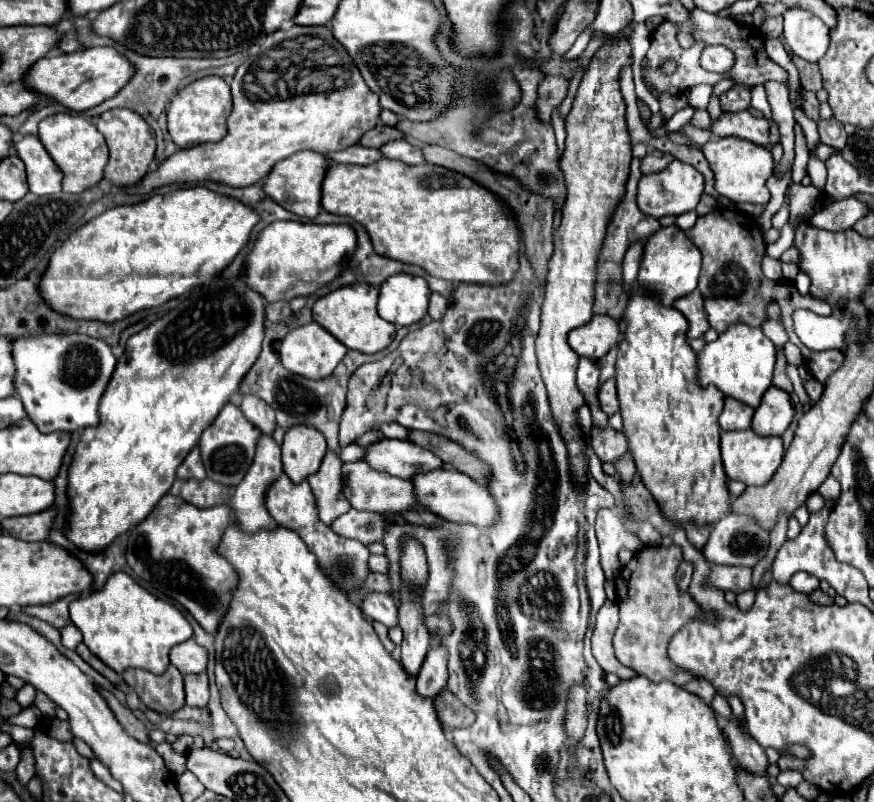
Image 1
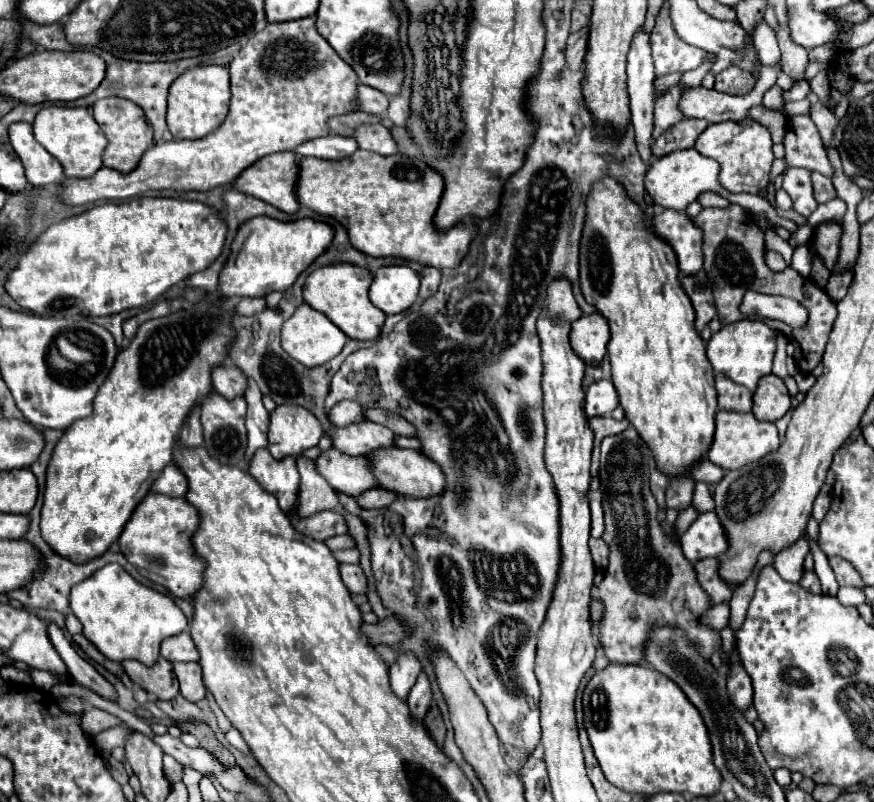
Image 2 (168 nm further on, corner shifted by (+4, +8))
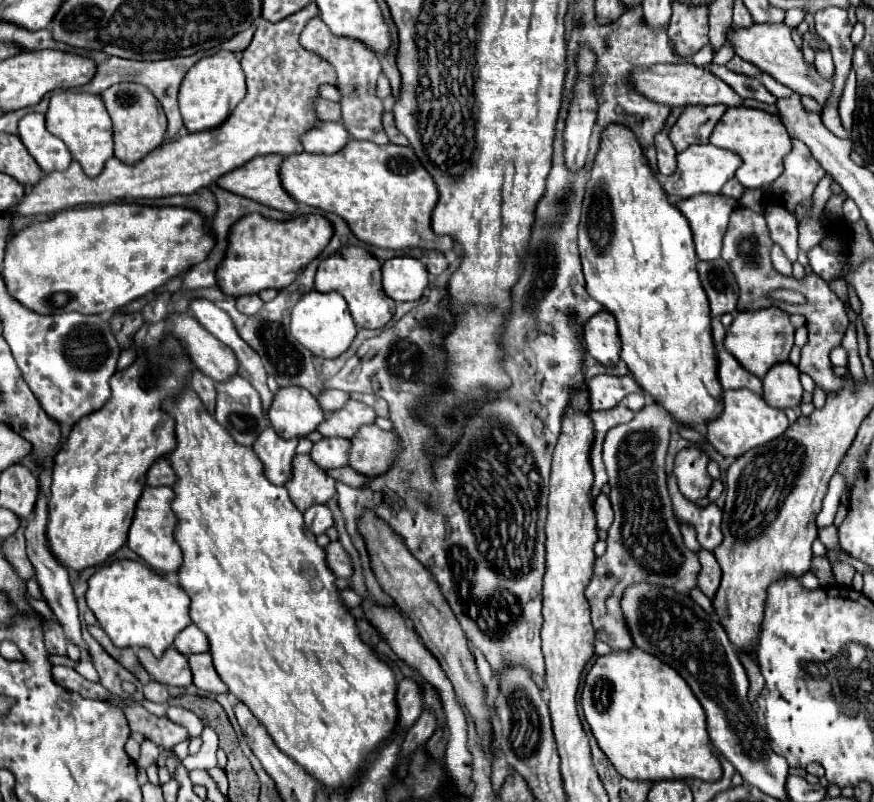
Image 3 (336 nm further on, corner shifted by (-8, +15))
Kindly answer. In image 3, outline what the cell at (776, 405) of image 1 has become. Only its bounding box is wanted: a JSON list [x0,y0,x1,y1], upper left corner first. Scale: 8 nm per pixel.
[762,363,802,409]

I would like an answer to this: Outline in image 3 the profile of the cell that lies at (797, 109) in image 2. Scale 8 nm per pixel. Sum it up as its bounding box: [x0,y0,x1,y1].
[708,63,776,103]

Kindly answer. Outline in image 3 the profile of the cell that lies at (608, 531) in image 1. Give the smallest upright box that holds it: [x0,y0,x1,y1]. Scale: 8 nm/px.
[594,493,612,529]

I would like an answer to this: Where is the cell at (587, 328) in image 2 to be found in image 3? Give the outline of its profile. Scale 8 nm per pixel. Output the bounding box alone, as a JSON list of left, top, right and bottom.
[584,311,620,367]

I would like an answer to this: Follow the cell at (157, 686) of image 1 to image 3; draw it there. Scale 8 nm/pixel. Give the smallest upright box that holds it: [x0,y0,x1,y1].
[136,647,192,687]

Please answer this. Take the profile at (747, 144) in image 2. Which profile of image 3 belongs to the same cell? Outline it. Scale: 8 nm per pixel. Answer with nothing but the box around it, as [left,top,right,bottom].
[710,107,792,189]

